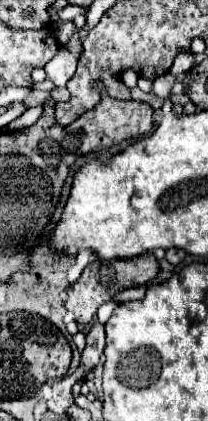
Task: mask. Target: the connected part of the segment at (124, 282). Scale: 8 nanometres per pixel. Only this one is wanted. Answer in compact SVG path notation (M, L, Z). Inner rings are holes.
M147 252L147 254L135 256L135 258L109 260L109 262L99 262L99 260L97 260L97 262L93 262L93 264L89 264L89 266L83 270L81 278L79 278L75 284L71 284L71 286L67 288L65 308L75 314L75 320L77 320L79 324L87 324L87 322L95 316L97 308L99 308L103 302L109 302L117 292L121 292L121 290L133 286L133 274L135 274L135 270L151 270L151 280L153 280L153 278L157 276L157 272L159 272L157 258L155 258L151 252Z

